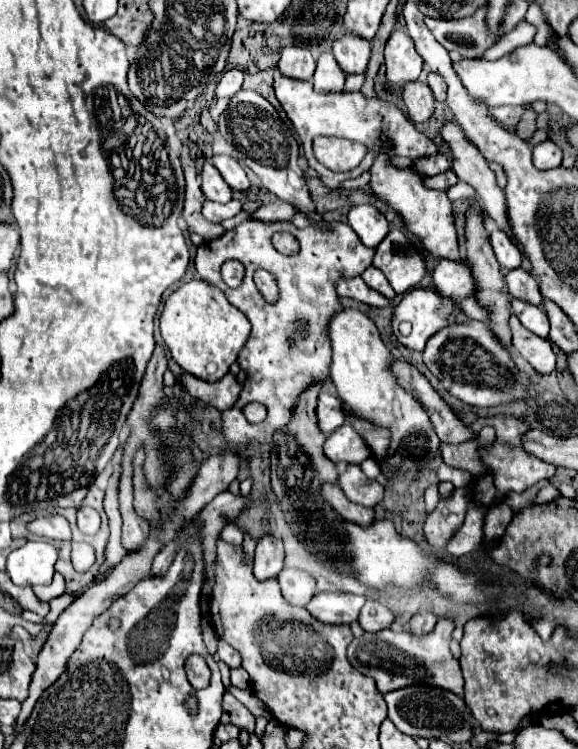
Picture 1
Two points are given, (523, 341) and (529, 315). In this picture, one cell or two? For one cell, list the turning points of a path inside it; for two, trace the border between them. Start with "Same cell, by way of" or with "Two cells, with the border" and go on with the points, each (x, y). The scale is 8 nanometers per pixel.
Two cells, with the border (512, 313), (518, 317), (526, 329), (535, 333), (538, 337), (549, 338)

